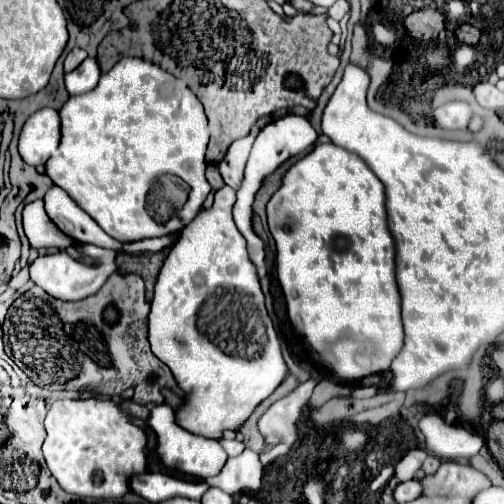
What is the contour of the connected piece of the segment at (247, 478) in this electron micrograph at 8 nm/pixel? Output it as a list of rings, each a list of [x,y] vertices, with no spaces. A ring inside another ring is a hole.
[[[245,450],[241,456],[229,458],[219,476],[213,476],[207,482],[235,496],[243,490],[259,490],[261,476],[263,476],[263,466],[259,456],[253,450]]]

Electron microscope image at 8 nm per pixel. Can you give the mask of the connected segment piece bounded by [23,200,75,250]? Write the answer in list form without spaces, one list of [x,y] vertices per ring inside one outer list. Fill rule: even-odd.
[[[35,200],[23,208],[23,230],[31,248],[57,248],[67,250],[75,242],[59,232],[59,228],[49,220],[43,200]]]

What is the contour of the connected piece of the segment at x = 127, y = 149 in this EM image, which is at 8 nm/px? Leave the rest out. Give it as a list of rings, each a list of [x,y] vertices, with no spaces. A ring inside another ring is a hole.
[[[121,58],[107,74],[101,74],[95,90],[79,96],[69,96],[69,100],[59,110],[59,116],[61,142],[55,154],[45,162],[45,174],[53,180],[53,184],[63,188],[109,236],[117,238],[119,242],[135,242],[143,238],[163,236],[163,232],[173,234],[177,230],[183,230],[201,212],[203,202],[211,192],[211,184],[205,178],[209,124],[199,98],[187,88],[183,80],[143,58]],[[165,172],[183,178],[191,186],[191,192],[187,204],[179,210],[179,216],[175,216],[175,220],[169,220],[167,224],[155,224],[155,220],[147,216],[143,200],[147,196],[151,180]]]

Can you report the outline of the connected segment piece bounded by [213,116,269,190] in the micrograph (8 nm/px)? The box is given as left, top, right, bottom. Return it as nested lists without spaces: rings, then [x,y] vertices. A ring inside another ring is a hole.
[[[269,116],[259,118],[259,120],[257,120],[257,124],[251,128],[249,136],[235,140],[235,142],[229,146],[229,150],[227,150],[225,158],[223,158],[221,162],[213,164],[213,166],[217,168],[217,172],[221,174],[223,182],[225,182],[227,186],[231,186],[233,190],[237,190],[237,188],[239,188],[239,184],[241,184],[241,180],[243,180],[245,162],[247,162],[247,156],[249,156],[249,152],[251,152],[251,144],[253,144],[255,136],[259,134],[259,130],[261,130],[267,122],[269,122]]]

